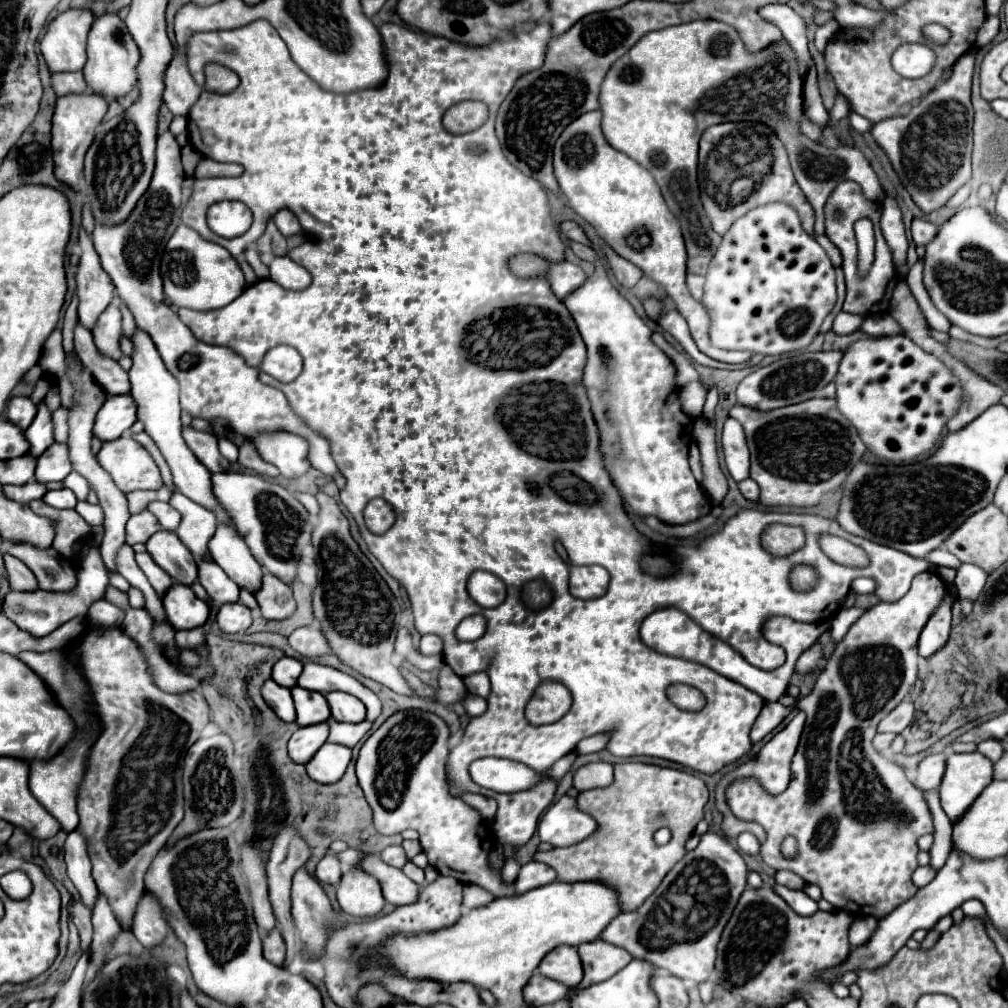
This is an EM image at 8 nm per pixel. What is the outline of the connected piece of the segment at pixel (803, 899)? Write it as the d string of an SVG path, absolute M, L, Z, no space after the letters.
M775 885L774 890L798 914L810 916L819 910L818 902L813 901L803 890L790 890L782 885Z

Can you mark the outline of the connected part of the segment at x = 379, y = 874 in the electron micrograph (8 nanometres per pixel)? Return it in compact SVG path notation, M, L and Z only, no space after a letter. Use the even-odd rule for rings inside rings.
M366 854L360 860L360 868L368 874L374 874L374 878L382 886L382 894L386 902L394 906L412 904L418 896L418 884L414 884L402 870L388 866L374 854Z

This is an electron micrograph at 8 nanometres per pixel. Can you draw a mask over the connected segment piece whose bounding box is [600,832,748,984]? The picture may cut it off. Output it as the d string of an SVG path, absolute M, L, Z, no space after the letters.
M706 832L706 834L702 834L698 848L688 852L684 856L684 860L678 862L676 868L666 874L666 878L652 892L652 896L648 896L638 910L618 914L606 926L606 930L602 932L600 938L614 944L614 946L628 950L634 959L646 960L654 968L664 968L676 978L692 980L692 982L700 984L714 970L716 946L720 942L720 936L722 936L726 922L732 916L732 910L738 902L738 896L746 888L746 876L748 876L748 868L744 864L742 854L722 834Z

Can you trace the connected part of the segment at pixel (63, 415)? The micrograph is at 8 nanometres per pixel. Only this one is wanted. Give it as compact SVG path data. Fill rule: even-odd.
M60 406L52 416L54 416L54 436L56 436L56 440L66 442L68 440L68 410Z

